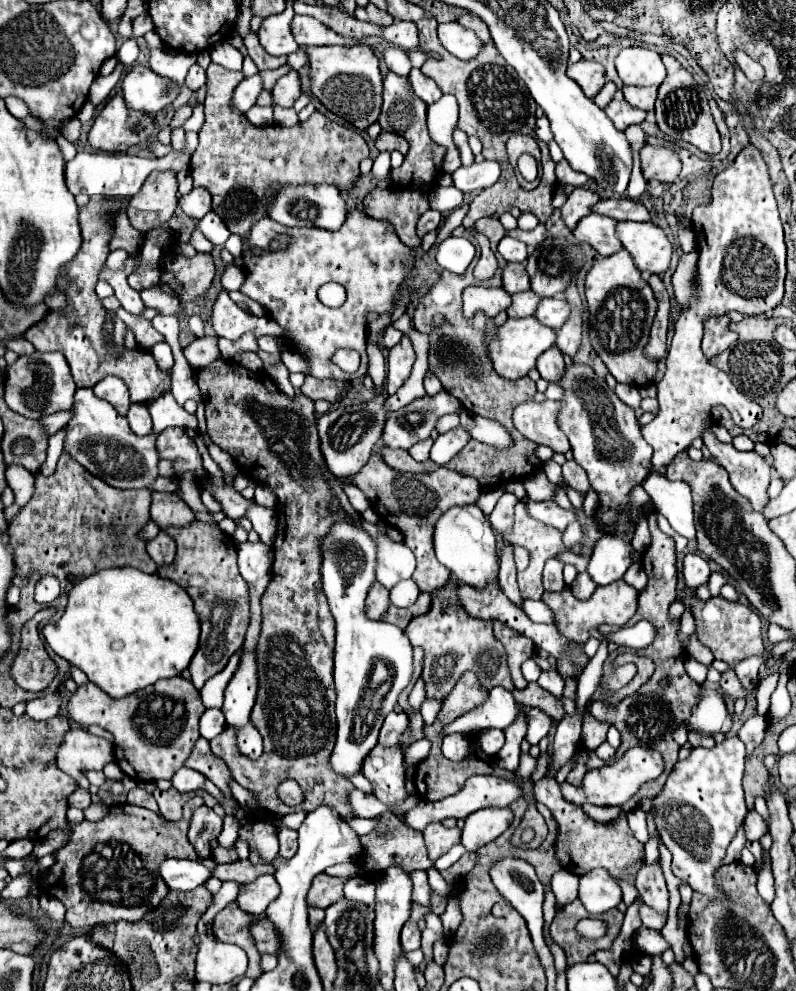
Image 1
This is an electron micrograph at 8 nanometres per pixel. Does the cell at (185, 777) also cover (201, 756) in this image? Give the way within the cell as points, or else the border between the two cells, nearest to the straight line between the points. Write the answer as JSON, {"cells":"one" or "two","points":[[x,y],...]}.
{"cells":"two","points":[[185,765],[188,768],[192,768],[192,770],[201,772],[201,775],[211,780],[224,794]]}

